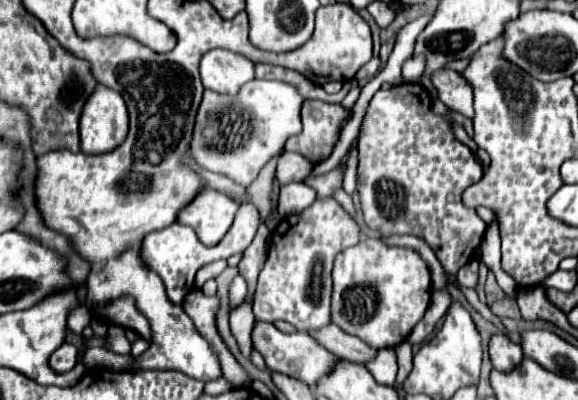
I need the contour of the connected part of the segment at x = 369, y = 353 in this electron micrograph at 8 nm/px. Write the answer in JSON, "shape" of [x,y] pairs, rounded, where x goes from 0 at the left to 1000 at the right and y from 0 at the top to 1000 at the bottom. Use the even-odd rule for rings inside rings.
{"shape":[[[571,810],[571,815],[564,815],[564,825],[550,825],[550,835],[540,835],[540,840],[550,845],[550,855],[557,855],[564,870],[571,870],[574,885],[585,885],[585,895],[602,900],[602,905],[633,910],[633,905],[647,900],[654,885],[651,870],[637,865],[623,845],[599,835],[581,810]]]}

